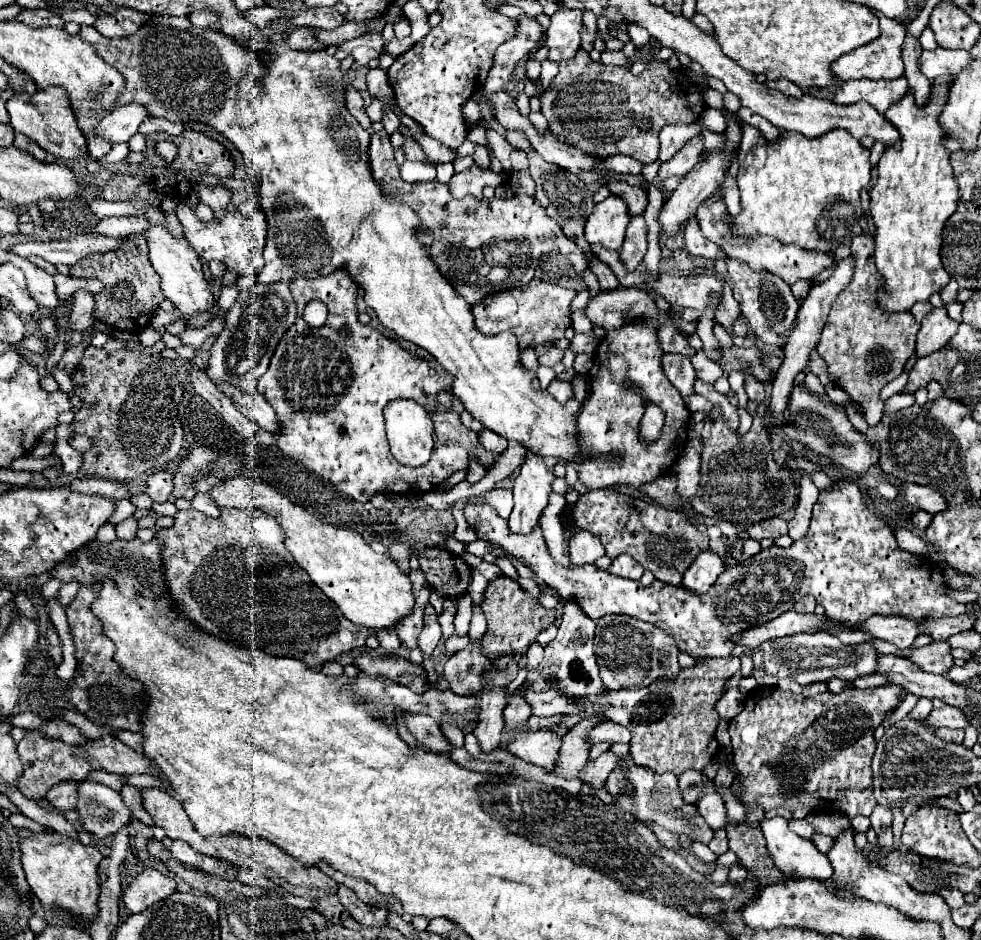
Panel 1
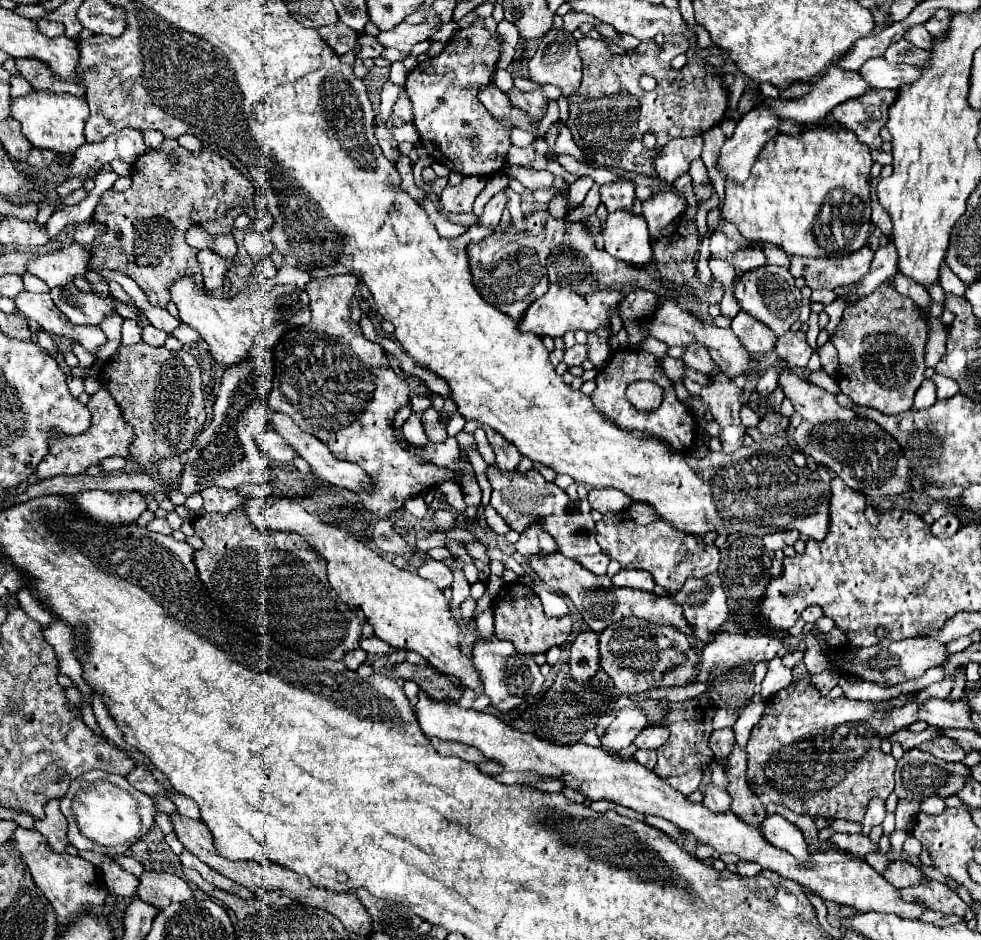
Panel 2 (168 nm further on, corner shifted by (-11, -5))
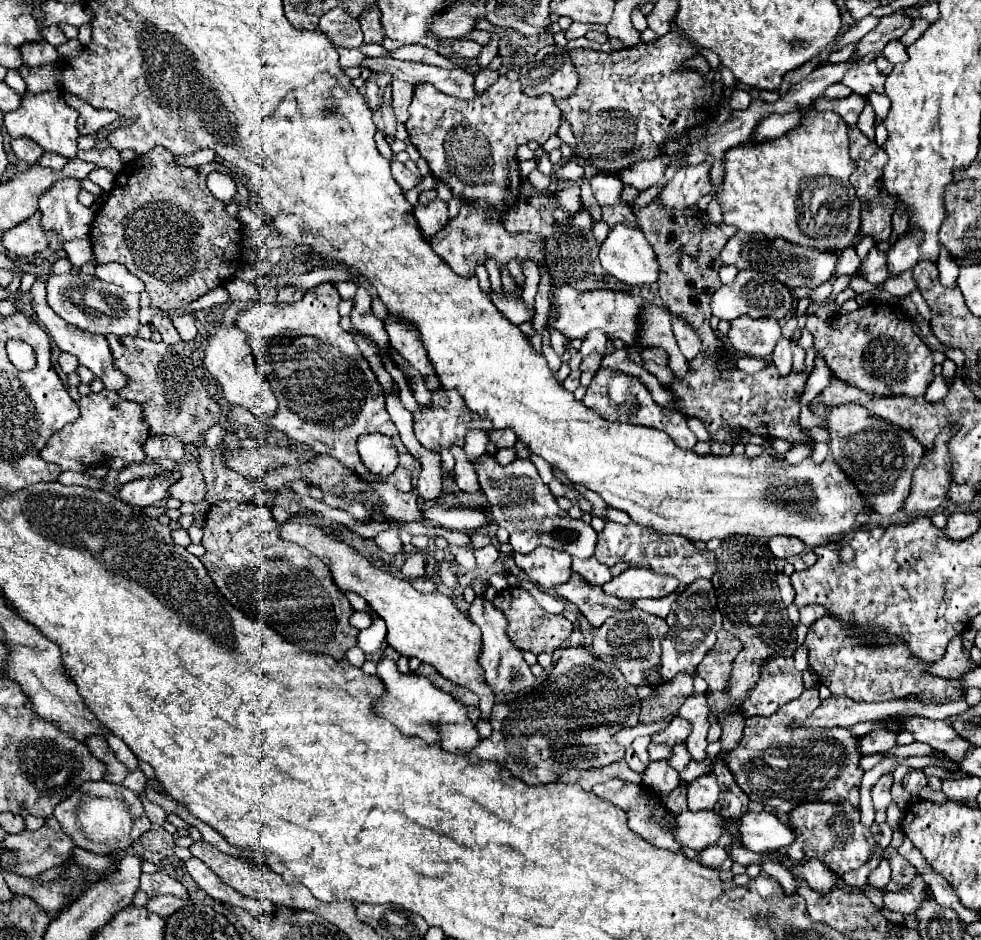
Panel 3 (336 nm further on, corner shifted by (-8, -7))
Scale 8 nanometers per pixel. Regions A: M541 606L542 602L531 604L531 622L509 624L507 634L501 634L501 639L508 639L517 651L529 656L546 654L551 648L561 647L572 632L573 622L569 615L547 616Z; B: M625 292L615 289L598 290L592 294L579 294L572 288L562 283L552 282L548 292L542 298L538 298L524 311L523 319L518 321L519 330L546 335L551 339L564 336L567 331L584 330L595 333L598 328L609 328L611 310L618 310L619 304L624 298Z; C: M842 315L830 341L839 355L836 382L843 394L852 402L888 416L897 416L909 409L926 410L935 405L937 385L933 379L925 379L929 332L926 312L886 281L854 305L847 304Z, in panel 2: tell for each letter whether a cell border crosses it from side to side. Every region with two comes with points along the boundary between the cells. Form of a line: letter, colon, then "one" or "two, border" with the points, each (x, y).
A: one
B: one
C: two, border (925, 379), (915, 390), (911, 403), (912, 408)

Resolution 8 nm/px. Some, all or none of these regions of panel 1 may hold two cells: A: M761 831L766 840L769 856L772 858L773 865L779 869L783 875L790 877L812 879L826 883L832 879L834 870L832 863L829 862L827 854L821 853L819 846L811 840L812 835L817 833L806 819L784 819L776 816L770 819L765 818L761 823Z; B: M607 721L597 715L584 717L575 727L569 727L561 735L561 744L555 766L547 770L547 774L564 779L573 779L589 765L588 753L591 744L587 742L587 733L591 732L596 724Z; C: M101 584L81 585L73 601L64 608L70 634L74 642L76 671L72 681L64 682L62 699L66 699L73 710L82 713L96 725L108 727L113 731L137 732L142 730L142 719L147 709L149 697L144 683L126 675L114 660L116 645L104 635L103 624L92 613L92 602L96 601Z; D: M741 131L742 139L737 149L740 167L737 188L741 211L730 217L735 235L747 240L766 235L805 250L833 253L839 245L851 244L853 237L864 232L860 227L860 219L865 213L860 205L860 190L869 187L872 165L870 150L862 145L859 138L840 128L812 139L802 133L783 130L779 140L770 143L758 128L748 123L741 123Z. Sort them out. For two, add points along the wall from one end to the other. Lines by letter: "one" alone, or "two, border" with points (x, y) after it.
A: two, border (787, 820), (787, 826), (793, 832), (810, 839)
B: one
C: one
D: one

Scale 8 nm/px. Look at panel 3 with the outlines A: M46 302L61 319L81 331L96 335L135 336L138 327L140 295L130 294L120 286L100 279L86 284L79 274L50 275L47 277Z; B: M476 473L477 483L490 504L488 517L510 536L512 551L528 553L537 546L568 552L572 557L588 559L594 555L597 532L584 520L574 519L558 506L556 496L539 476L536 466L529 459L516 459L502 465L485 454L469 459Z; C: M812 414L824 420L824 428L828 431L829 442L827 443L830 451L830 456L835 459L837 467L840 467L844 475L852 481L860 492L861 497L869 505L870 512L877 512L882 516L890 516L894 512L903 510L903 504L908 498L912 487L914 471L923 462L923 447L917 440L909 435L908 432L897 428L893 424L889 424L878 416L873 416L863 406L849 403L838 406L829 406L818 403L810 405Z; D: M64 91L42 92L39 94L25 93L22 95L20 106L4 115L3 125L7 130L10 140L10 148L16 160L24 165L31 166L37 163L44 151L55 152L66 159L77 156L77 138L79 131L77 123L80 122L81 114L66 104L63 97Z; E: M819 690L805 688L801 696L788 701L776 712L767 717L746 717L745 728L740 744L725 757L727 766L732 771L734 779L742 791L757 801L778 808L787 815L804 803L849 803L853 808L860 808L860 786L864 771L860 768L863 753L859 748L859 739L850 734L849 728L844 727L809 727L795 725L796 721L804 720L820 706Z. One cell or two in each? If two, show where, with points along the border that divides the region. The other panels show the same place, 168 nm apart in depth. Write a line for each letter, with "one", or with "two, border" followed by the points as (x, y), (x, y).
A: one
B: one
C: one
D: two, border (12, 138), (26, 136), (33, 139), (44, 150)
E: one

